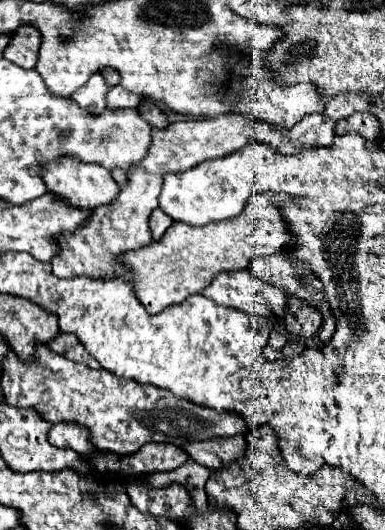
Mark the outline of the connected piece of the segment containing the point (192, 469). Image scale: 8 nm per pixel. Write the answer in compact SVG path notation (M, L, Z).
M187 459L187 463L183 463L179 469L167 473L149 473L151 485L155 485L157 489L175 481L179 481L179 485L187 485L187 489L191 489L191 499L195 501L195 509L199 509L199 513L207 513L205 481L209 479L209 475L211 471L193 459Z

